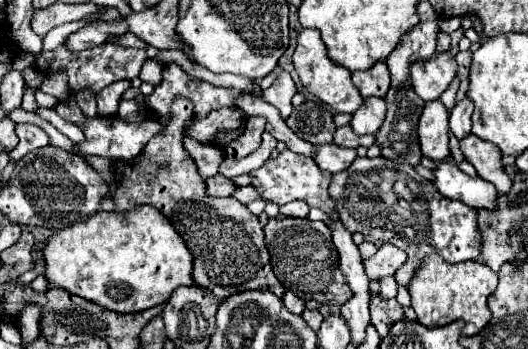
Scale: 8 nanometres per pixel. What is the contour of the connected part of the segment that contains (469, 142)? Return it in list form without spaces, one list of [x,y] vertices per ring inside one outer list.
[[[470,134],[466,140],[460,140],[460,148],[466,160],[476,168],[478,176],[492,182],[500,194],[508,194],[512,188],[510,176],[502,166],[502,152],[496,144],[478,140],[478,136]]]

